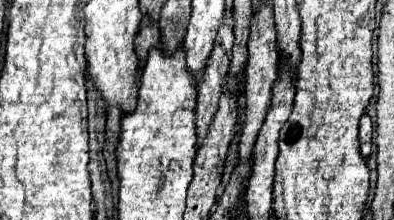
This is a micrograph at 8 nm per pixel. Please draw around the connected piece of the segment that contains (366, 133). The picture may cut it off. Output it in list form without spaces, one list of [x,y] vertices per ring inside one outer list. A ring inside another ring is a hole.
[[[362,115],[362,119],[360,119],[360,149],[362,149],[362,157],[368,157],[372,151],[372,119],[370,119],[370,115]]]

